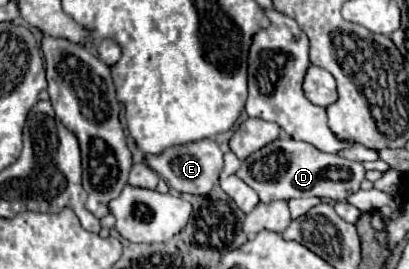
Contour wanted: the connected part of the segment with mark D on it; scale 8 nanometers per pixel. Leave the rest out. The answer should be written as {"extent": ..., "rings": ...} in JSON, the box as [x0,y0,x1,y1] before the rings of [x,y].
{"extent":[236,138,366,204],"rings":[[[278,138],[266,144],[242,160],[240,170],[236,172],[236,176],[260,196],[260,202],[266,204],[290,198],[320,198],[340,202],[360,188],[364,174],[366,170],[360,162],[352,162],[336,154],[324,154],[308,142],[298,142],[294,138]]]}

